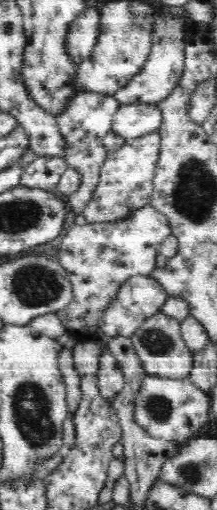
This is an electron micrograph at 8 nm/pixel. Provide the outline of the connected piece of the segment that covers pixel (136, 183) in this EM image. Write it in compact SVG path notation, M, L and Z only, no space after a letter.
M159 130L145 134L136 140L125 141L119 151L111 153L101 169L101 179L97 190L83 211L89 223L110 223L123 220L131 213L148 206L154 193L153 177L157 173L157 161L161 153Z

